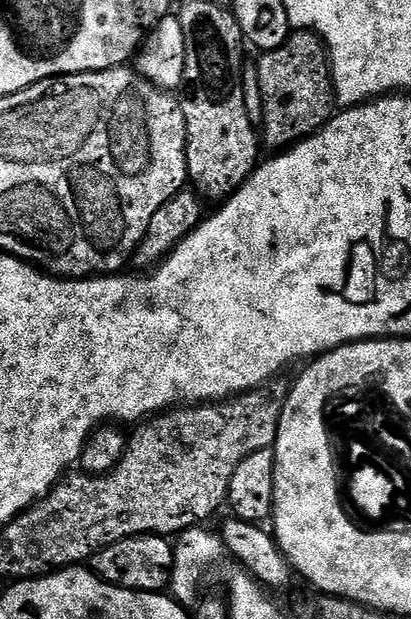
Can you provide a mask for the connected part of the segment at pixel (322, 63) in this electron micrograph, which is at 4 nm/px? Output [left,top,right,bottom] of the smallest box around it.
[255,30,335,150]

